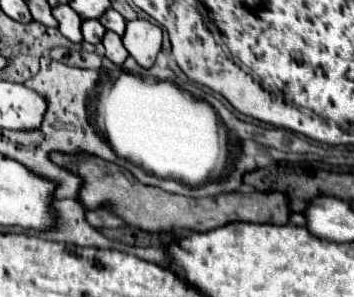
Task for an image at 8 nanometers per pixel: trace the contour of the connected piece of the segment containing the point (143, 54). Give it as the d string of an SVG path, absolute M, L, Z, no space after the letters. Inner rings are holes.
M144 19L128 21L122 41L124 41L124 47L128 49L128 53L142 67L152 67L156 61L156 55L160 53L160 47L162 47L162 29Z

